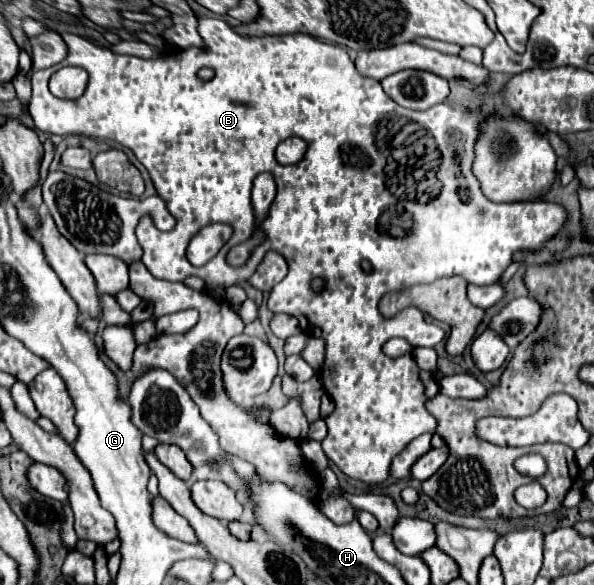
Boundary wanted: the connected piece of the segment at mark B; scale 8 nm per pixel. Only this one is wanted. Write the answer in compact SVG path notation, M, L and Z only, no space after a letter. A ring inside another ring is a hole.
M199 18L199 28L205 28L207 52L185 48L149 60L115 54L79 35L62 33L69 52L59 66L79 66L87 70L87 88L83 96L75 100L53 98L47 82L57 70L57 64L35 70L31 76L33 94L29 100L29 114L43 132L85 134L131 148L137 160L149 170L157 194L165 200L167 210L177 220L171 232L159 231L149 216L143 216L136 228L143 251L141 260L155 278L183 282L187 276L199 276L209 288L225 288L251 276L267 252L273 250L283 254L289 264L289 274L273 287L267 305L274 314L295 316L303 334L325 340L325 364L319 378L335 402L335 412L325 418L329 432L321 442L323 452L349 478L365 484L379 484L387 480L393 456L419 434L435 432L435 418L427 412L425 402L437 394L437 382L429 372L423 372L417 366L413 356L393 360L383 354L381 346L395 336L409 340L413 348L435 346L435 342L441 342L443 338L443 330L427 324L417 308L407 308L395 318L385 320L377 310L379 300L389 292L403 292L411 286L431 284L445 276L463 276L468 283L477 286L495 284L513 262L515 252L541 250L565 228L569 214L561 204L553 202L495 204L485 198L471 166L475 160L475 144L481 136L481 124L491 114L453 106L449 102L425 112L401 108L383 92L379 80L363 78L357 72L345 48L327 44L311 34L241 38L231 33L227 22L217 18ZM199 68L213 68L215 78L209 82L199 80ZM409 122L413 124L411 142L393 142ZM289 136L303 138L309 148L299 164L283 166L275 158L275 148ZM261 172L271 172L277 184L275 204L269 206L267 218L259 224L265 240L243 266L231 266L227 262L229 250L247 242L257 228L251 188L255 176ZM215 222L225 222L233 228L229 250L219 250L213 262L207 262L207 268L195 268L185 256L189 240L203 226ZM315 278L325 282L321 292L311 288L311 280Z

